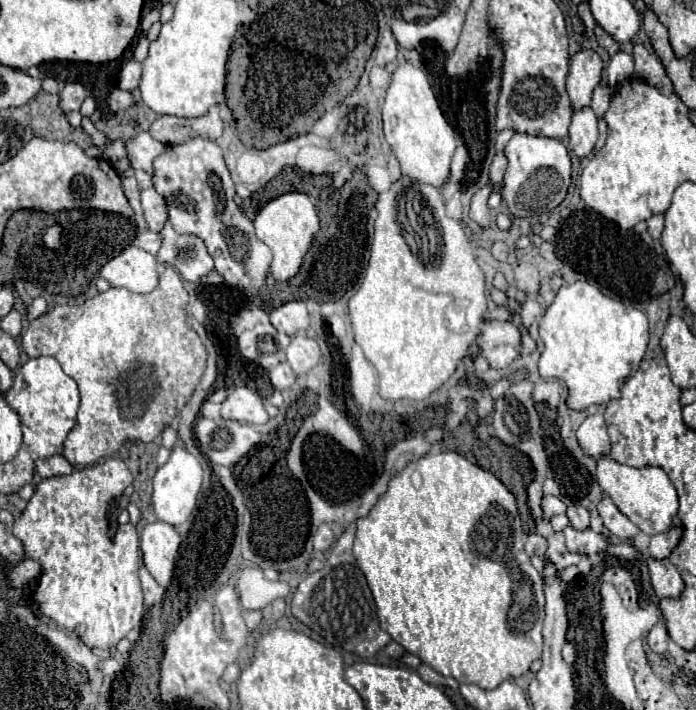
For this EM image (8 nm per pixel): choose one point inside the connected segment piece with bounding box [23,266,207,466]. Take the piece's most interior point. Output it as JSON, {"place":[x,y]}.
{"place":[136,361]}

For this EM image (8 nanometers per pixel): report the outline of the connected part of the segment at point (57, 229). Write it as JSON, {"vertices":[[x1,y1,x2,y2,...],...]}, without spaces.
{"vertices":[[53,224,53,226,45,228,43,234,41,234,43,244,45,244,49,250,61,250,61,244,63,244,61,234,63,234,63,228,61,228,59,224]]}

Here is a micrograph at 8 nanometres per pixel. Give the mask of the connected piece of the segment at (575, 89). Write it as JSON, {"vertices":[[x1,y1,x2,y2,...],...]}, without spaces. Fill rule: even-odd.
{"vertices":[[593,50,577,52,571,58,571,68,567,76,567,94,571,98,573,110,587,108,591,104,593,90,603,80,603,62]]}

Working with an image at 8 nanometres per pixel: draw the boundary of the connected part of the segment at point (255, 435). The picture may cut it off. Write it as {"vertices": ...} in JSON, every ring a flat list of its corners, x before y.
{"vertices":[[199,418,193,430,203,456,211,464,221,466,233,466,261,440,261,434,253,426,231,420]]}

